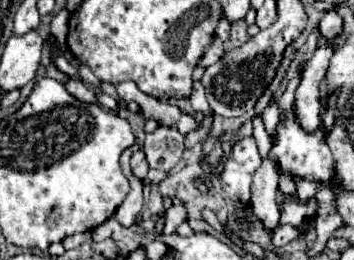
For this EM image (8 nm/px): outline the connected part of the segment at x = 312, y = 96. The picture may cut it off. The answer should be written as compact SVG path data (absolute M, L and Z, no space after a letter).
M326 43L316 49L316 53L312 55L306 71L302 73L302 81L296 89L296 115L298 115L298 123L306 131L316 131L320 125L322 79L326 75L334 49L336 49L334 43Z

